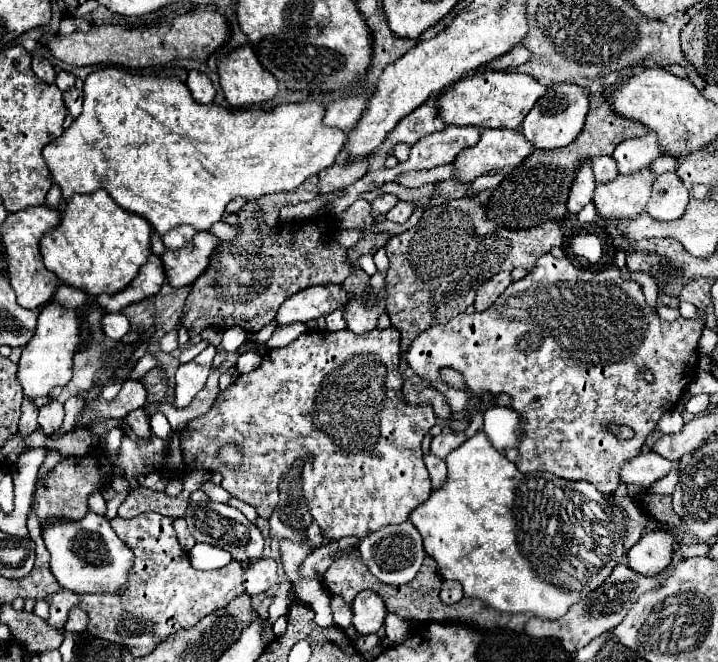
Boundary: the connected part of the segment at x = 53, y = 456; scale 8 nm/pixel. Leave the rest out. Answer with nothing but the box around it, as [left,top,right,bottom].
[36,449,62,481]

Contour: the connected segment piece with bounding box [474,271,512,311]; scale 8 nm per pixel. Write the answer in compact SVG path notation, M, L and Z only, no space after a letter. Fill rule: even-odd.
M502 271L502 273L494 275L492 279L488 279L486 283L482 283L482 287L476 293L476 301L474 301L476 311L486 311L504 293L504 289L510 283L512 283L512 277L508 271Z

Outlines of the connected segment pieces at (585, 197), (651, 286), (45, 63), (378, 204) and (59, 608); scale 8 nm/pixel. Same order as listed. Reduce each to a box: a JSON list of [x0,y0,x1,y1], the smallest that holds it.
[[566,159,596,215],[640,273,658,307],[32,55,56,83],[370,193,398,215],[48,591,80,627]]

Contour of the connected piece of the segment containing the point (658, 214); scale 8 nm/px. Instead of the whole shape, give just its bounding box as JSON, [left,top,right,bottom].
[646,173,688,221]

